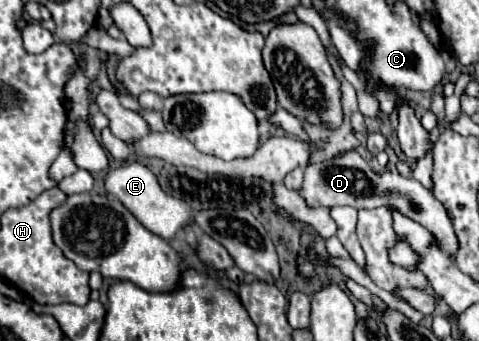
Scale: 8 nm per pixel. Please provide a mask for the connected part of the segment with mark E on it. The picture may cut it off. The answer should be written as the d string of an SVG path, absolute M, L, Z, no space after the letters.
M139 162L117 166L117 168L109 170L105 174L105 190L109 194L113 194L147 230L151 230L153 234L157 234L165 240L171 240L177 234L177 230L181 230L185 224L193 222L193 210L189 208L189 204L169 196L159 186L157 176Z

